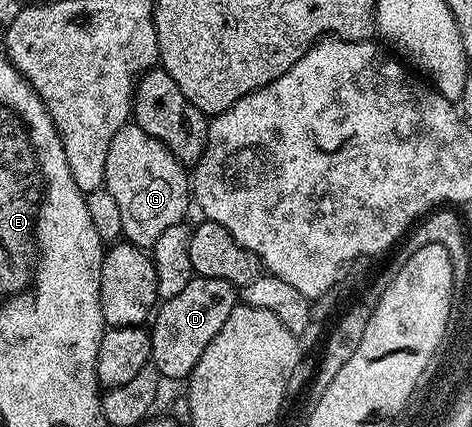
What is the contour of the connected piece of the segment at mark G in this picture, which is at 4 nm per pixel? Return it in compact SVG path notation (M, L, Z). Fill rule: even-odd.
M132 122L124 124L111 138L103 186L119 206L124 239L138 248L152 249L155 238L167 226L182 223L189 204L191 208L191 180L186 165L180 164L159 138L151 138L147 130Z

